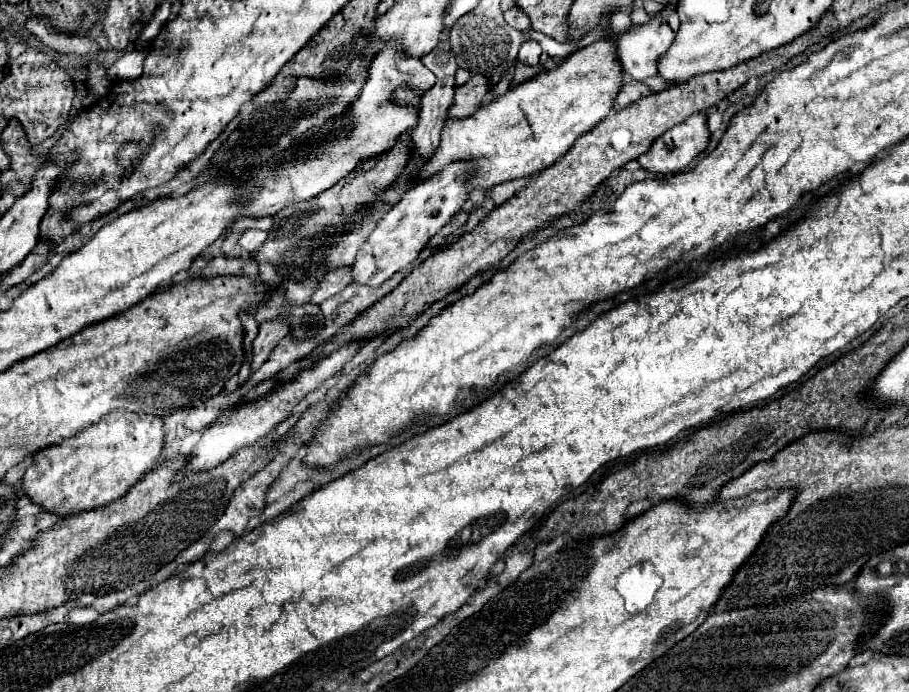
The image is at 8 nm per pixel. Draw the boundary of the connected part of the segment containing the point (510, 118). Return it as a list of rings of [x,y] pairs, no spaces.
[[[607,35],[575,53],[571,53],[559,67],[551,71],[541,71],[533,79],[517,85],[515,89],[507,91],[501,97],[491,99],[487,105],[483,105],[479,111],[475,111],[467,119],[453,119],[445,125],[441,133],[441,145],[435,153],[435,157],[425,165],[425,171],[421,171],[419,179],[431,177],[433,173],[441,171],[447,163],[455,159],[475,159],[475,171],[471,179],[471,189],[479,187],[483,191],[491,189],[497,183],[513,181],[525,175],[535,175],[537,171],[543,171],[545,167],[553,165],[573,143],[589,133],[593,127],[597,127],[599,121],[603,121],[615,103],[615,97],[621,89],[621,63],[617,61],[617,41]]]

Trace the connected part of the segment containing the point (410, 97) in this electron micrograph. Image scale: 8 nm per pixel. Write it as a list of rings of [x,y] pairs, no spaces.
[[[405,89],[403,93],[393,93],[393,103],[401,103],[401,107],[405,107],[405,103],[413,103],[413,107],[419,109],[421,99],[417,99],[417,95],[413,95],[413,91]]]

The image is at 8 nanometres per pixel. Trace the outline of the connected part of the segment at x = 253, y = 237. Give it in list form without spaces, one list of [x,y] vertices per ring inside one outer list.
[[[247,229],[247,231],[241,235],[239,245],[241,245],[243,249],[247,249],[247,251],[255,251],[255,249],[265,241],[265,235],[267,235],[267,233],[263,233],[263,231]]]

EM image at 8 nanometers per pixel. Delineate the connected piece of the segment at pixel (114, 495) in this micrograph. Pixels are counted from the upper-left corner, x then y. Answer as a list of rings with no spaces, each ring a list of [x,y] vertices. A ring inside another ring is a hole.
[[[111,411],[99,423],[89,425],[73,437],[53,447],[45,447],[31,457],[21,485],[31,501],[51,513],[77,513],[103,507],[119,499],[147,475],[165,447],[163,419],[157,415],[139,415],[129,411]]]

